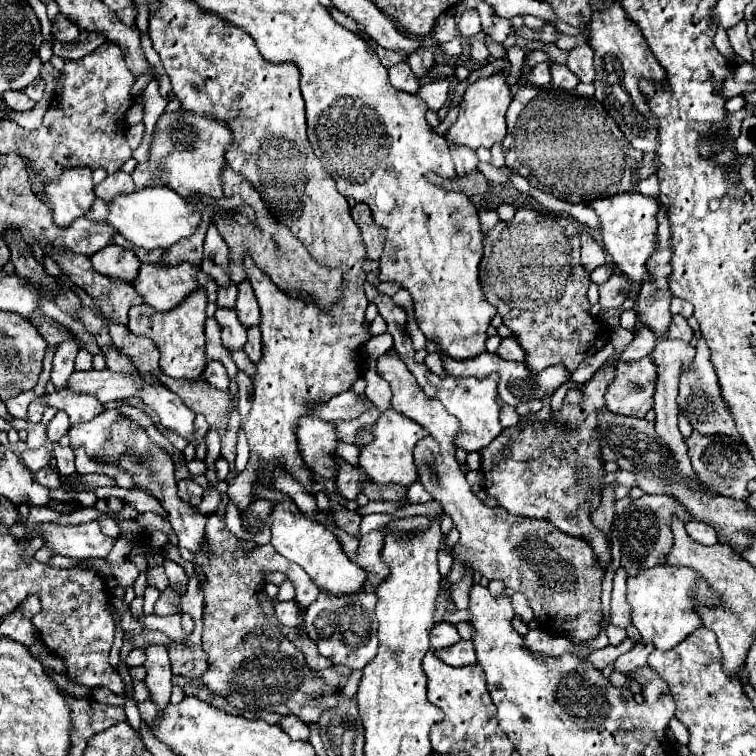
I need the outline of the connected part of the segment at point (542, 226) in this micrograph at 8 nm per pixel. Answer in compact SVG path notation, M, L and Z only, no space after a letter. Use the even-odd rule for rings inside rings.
M520 206L516 210L516 216L508 222L498 222L490 232L484 234L484 256L480 260L480 286L482 286L482 292L486 296L486 300L498 310L498 314L502 316L502 324L508 326L514 334L514 338L518 340L518 344L522 346L522 350L526 352L526 366L530 370L530 374L538 374L542 370L546 370L548 366L554 366L554 364L562 364L568 372L576 370L584 360L588 360L590 356L594 356L596 352L600 352L608 340L610 340L610 332L606 330L606 326L592 314L590 314L590 302L588 302L588 286L590 286L590 272L582 266L580 262L580 234L582 234L582 228L580 228L580 222L578 220L570 220L570 218L564 218L564 216L556 216L556 214L550 214L550 212L542 212L542 210L534 210L534 208L528 208L528 206Z

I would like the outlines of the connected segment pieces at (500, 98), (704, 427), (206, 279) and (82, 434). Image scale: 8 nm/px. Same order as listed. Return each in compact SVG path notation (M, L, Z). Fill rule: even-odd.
M492 74L488 78L476 80L472 86L466 88L464 100L460 104L460 114L444 136L446 142L456 144L456 146L466 146L472 150L478 150L480 146L490 148L490 146L502 142L506 136L504 114L506 114L510 102L512 102L512 96L510 96L510 88L504 80L504 74Z
M698 338L698 344L696 344L696 358L694 358L694 362L690 364L690 368L686 368L686 370L682 372L682 376L680 376L680 394L678 394L678 406L680 406L680 412L688 418L688 422L692 424L692 428L694 428L696 432L700 432L700 434L726 434L726 436L734 438L736 442L740 440L740 442L744 444L742 436L740 436L738 430L736 430L736 422L734 422L734 418L732 418L732 412L730 412L726 400L724 400L722 394L720 394L718 380L716 380L710 372L714 372L712 364L710 364L710 350L708 350L706 342L704 342L702 338Z
M178 262L174 266L168 266L168 264L142 264L140 274L134 280L134 288L144 298L144 304L148 304L148 306L152 306L160 312L166 312L166 310L172 310L174 306L178 306L196 288L204 288L208 292L208 300L214 302L218 286L208 274L204 274L200 270L200 266L194 266L190 262Z
M112 410L112 412L104 412L102 416L94 418L90 422L82 422L82 424L70 426L70 430L68 430L70 448L72 450L86 448L86 454L90 458L98 458L104 442L110 438L112 426L120 418L124 418L124 414L120 410Z

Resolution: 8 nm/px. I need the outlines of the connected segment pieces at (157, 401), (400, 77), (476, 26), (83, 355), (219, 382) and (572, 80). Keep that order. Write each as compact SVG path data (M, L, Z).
M146 386L142 402L150 406L158 416L164 428L176 432L178 436L194 442L194 412L182 402L182 398L162 386Z
M406 60L396 64L396 66L390 66L388 72L390 72L390 84L396 90L402 90L402 92L408 92L408 94L416 94L420 90L420 82L414 76L414 72L410 70Z
M466 10L460 20L458 20L458 30L464 38L472 38L476 34L482 32L482 24L480 24L480 14L476 10Z
M80 348L78 356L76 356L76 372L84 372L84 370L92 370L92 354L86 348Z
M208 362L208 368L206 368L206 380L218 388L218 390L228 390L228 384L230 384L230 378L222 366L222 362Z
M552 64L550 74L552 74L552 84L562 90L574 90L576 84L580 82L578 76L572 74L564 64Z

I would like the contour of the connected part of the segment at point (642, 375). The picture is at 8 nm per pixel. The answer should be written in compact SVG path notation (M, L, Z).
M642 358L636 362L620 362L616 380L606 390L606 408L614 414L644 418L654 400L654 362Z

